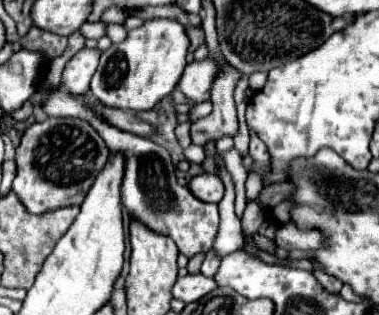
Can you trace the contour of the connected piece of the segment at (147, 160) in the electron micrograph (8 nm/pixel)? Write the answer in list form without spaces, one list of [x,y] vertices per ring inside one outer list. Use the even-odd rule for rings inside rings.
[[[53,89],[45,95],[43,111],[51,117],[81,117],[87,119],[99,135],[105,139],[111,153],[123,151],[125,155],[125,177],[123,177],[123,205],[135,221],[145,225],[147,229],[167,235],[175,241],[179,253],[193,257],[197,253],[207,253],[213,247],[213,241],[219,231],[219,209],[215,203],[199,201],[187,187],[179,185],[177,181],[177,167],[169,155],[169,151],[151,139],[131,135],[127,131],[117,131],[109,127],[99,115],[95,115],[81,99],[65,93],[63,89]]]

